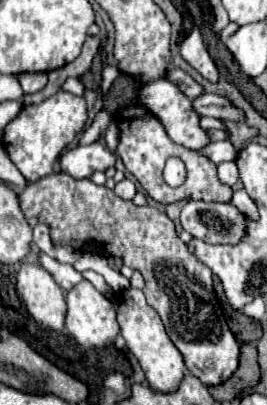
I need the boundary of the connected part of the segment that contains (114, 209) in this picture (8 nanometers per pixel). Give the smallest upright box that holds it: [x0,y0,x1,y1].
[18,172,240,386]

